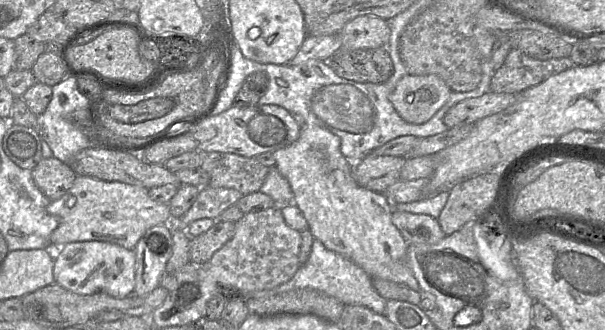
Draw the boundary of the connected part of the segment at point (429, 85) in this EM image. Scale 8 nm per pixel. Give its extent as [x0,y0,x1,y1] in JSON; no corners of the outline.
[389,73,450,124]

